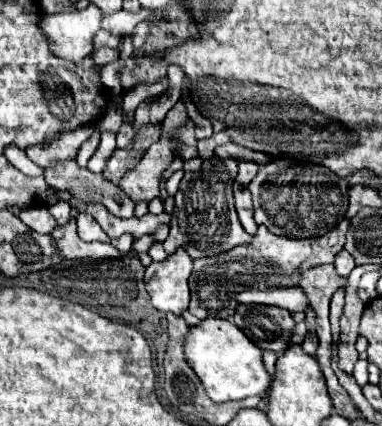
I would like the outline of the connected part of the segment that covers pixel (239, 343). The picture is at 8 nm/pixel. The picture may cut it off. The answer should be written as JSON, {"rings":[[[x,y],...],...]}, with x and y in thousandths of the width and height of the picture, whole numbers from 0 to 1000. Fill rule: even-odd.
{"rings":[[[531,749],[516,768],[500,768],[500,782],[484,805],[484,843],[505,857],[510,876],[526,885],[542,927],[563,946],[584,941],[626,941],[641,932],[683,932],[694,937],[709,913],[715,885],[699,876],[688,857],[688,824],[652,800],[615,758],[594,749]]]}

